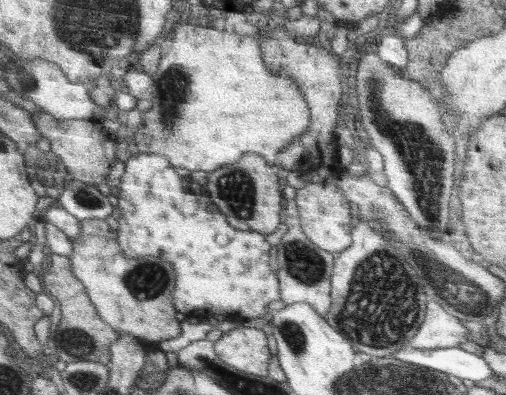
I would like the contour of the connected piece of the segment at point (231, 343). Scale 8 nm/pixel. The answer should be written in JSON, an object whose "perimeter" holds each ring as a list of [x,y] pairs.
{"perimeter":[[[241,326],[224,333],[213,349],[220,360],[238,371],[266,377],[270,362],[266,335],[258,328]]]}

